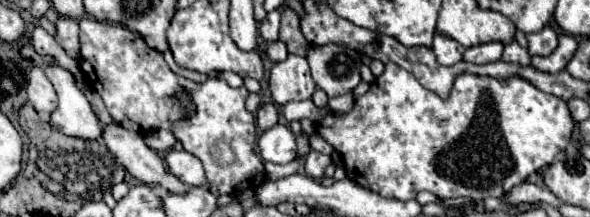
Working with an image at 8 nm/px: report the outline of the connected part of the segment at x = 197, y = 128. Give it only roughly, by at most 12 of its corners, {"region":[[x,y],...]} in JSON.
{"region":[[80,19],[80,67],[112,121],[168,129],[214,195],[264,165],[246,87],[174,75],[114,23]]}

